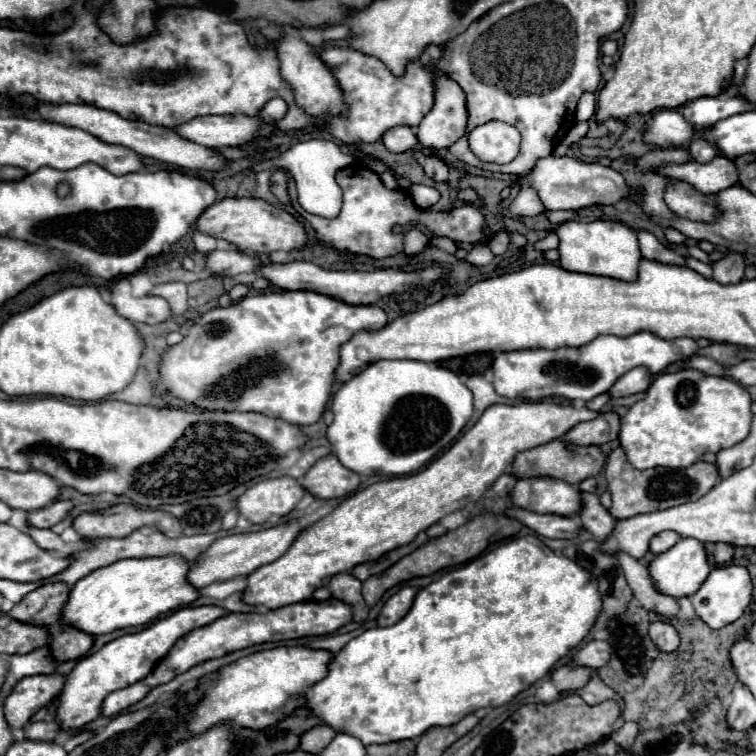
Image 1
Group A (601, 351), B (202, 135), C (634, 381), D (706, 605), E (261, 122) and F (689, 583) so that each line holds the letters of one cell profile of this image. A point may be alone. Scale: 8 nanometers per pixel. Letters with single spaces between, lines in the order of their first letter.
A
B E
C
D
F

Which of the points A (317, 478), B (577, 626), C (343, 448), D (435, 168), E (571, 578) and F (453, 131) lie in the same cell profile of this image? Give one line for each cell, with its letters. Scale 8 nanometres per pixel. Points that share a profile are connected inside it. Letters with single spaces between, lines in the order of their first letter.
A
B E
C
D
F

